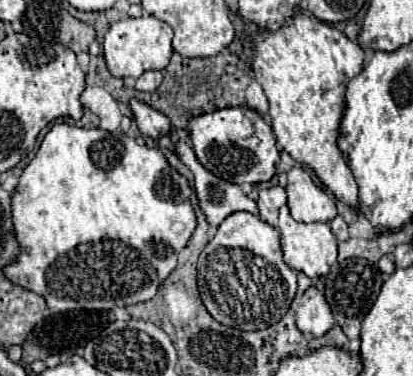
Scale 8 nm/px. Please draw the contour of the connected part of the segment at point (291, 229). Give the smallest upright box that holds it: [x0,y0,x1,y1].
[277,206,337,280]

